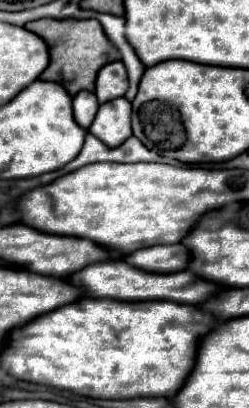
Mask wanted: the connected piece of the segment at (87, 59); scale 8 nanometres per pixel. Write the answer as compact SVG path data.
M37 19L37 21L29 21L25 25L27 31L33 31L35 35L43 37L47 47L51 49L51 53L61 53L57 55L57 63L51 63L47 67L47 71L41 73L39 79L43 81L55 81L55 83L61 83L69 95L77 95L79 91L87 89L87 91L93 91L95 89L95 77L97 77L97 71L105 65L105 63L111 63L111 61L117 61L119 55L117 55L117 49L109 43L109 39L105 37L99 21L95 19L87 19L87 21L77 21L77 19Z

